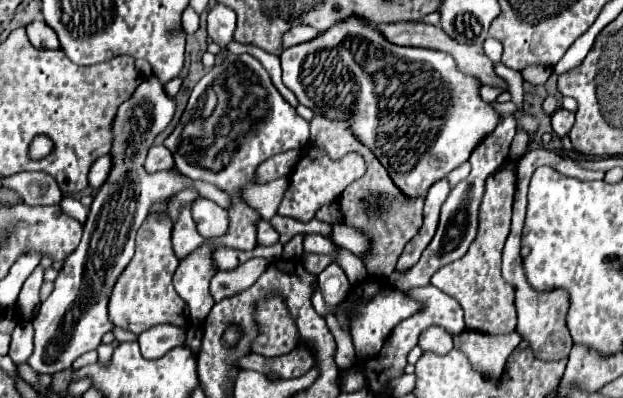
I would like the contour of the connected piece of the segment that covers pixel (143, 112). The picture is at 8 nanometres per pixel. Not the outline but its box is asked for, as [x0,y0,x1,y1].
[27,76,231,374]

